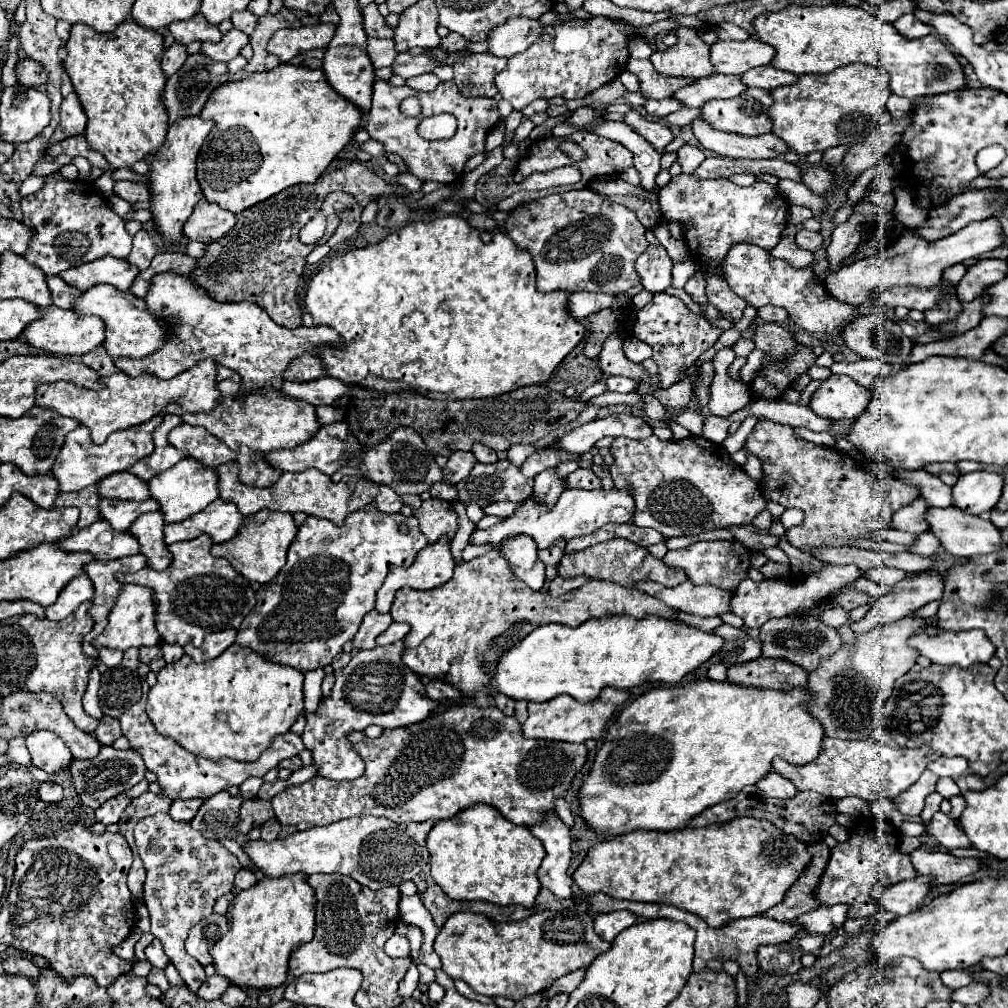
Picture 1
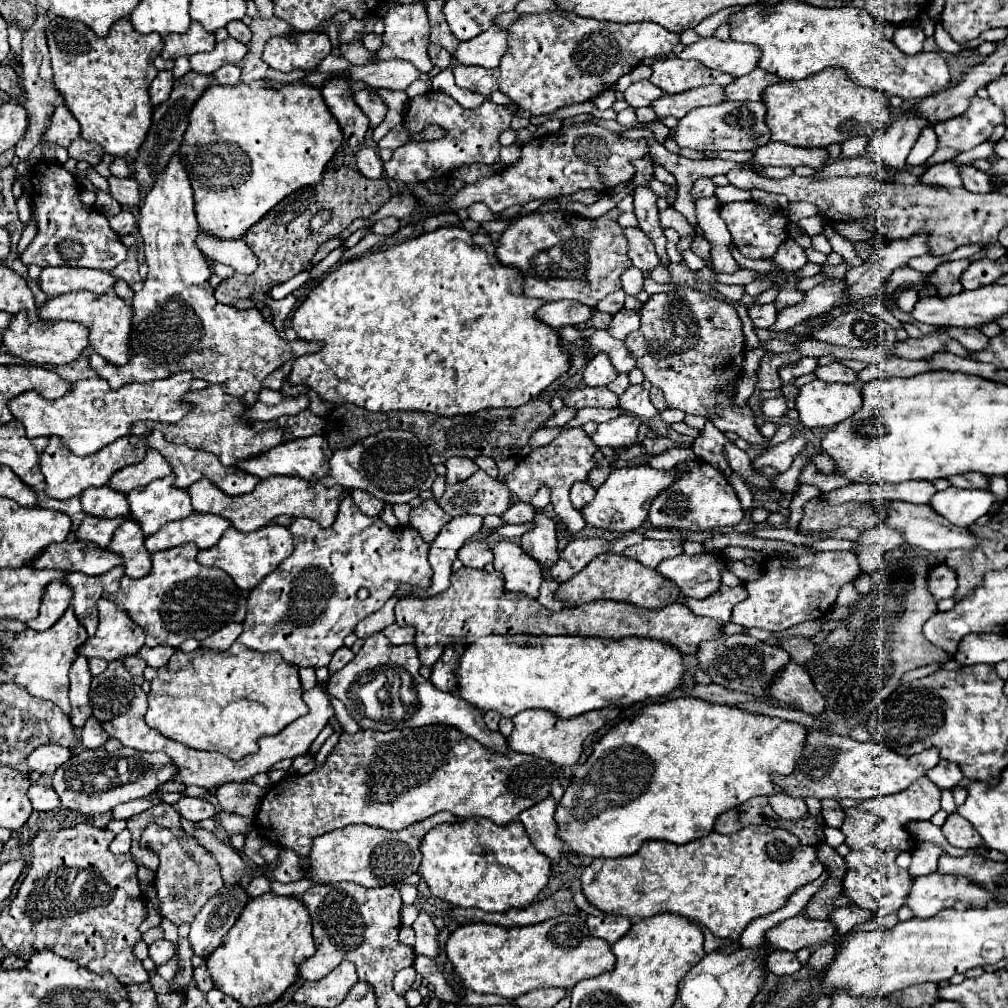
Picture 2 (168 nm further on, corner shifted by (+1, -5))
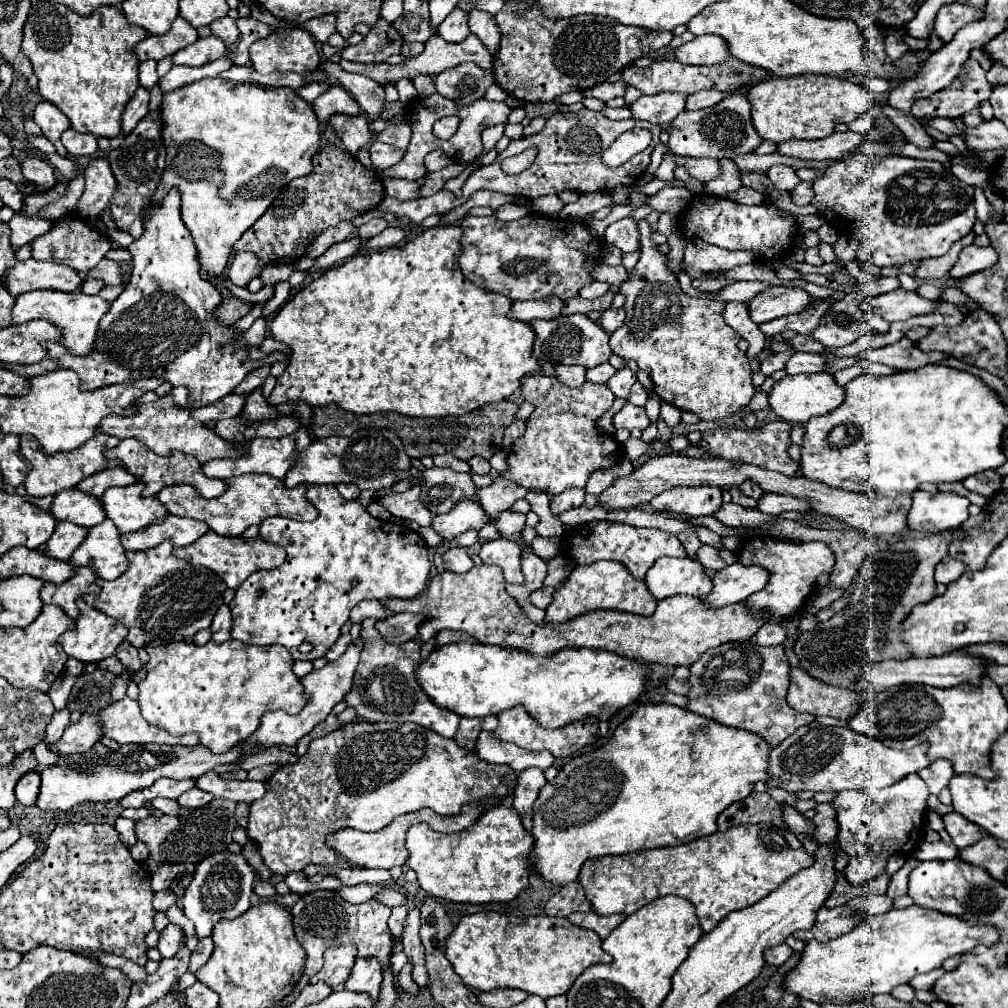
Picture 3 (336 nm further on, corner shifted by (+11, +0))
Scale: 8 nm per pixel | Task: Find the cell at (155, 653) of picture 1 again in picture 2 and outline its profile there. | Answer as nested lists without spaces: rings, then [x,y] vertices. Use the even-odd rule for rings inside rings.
[[[128,656],[128,658],[124,658],[124,664],[126,664],[126,668],[130,670],[132,676],[142,676],[144,668],[148,666],[146,660],[142,660],[140,656]]]

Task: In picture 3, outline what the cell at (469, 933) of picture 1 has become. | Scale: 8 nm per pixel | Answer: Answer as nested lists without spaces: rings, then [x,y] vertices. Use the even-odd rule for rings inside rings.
[[[474,913],[462,917],[454,933],[446,939],[446,957],[450,957],[456,973],[470,989],[492,991],[498,987],[510,987],[548,999],[554,995],[566,995],[570,991],[570,985],[586,967],[594,963],[610,963],[612,957],[602,951],[600,943],[602,941],[594,931],[576,927],[564,917],[514,917],[502,913]]]

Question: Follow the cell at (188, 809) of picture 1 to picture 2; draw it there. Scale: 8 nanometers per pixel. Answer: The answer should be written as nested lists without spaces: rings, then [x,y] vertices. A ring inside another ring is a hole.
[[[180,798],[178,812],[182,818],[192,820],[192,822],[216,816],[216,808],[208,800],[200,800],[200,798]]]

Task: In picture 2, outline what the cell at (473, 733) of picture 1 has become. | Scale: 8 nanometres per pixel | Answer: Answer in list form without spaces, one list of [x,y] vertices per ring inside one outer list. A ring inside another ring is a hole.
[[[420,726],[392,732],[360,730],[354,736],[344,732],[324,766],[314,768],[310,774],[288,776],[276,786],[270,786],[258,812],[258,826],[272,844],[292,848],[300,858],[310,852],[314,836],[336,828],[346,828],[350,824],[402,830],[446,810],[458,818],[484,816],[494,824],[504,826],[514,822],[520,812],[550,796],[552,782],[556,778],[556,764],[530,754],[518,754],[514,750],[508,750],[508,754],[492,754],[492,750],[484,750],[480,742],[460,734],[460,730],[452,730],[452,726]]]

